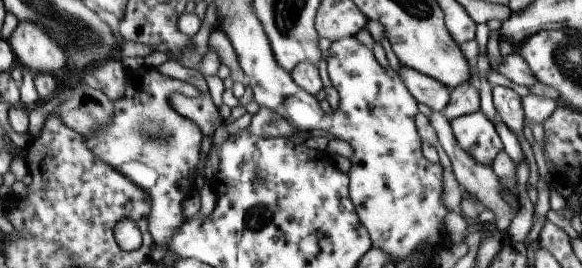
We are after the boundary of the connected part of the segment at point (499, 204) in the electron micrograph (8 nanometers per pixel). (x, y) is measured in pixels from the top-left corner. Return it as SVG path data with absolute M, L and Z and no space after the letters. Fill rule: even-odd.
M431 111L430 115L431 116L427 116L428 122L433 128L433 131L435 131L443 151L449 158L452 173L458 185L463 187L471 196L475 197L484 209L489 209L489 211L493 213L492 220L494 221L494 226L497 227L499 232L505 232L507 225L511 223L511 219L515 217L515 213L517 213L519 208L518 199L513 194L506 192L505 188L502 188L502 183L493 173L491 167L478 164L457 145L450 128L450 123L443 117L441 112L433 113L433 111Z

